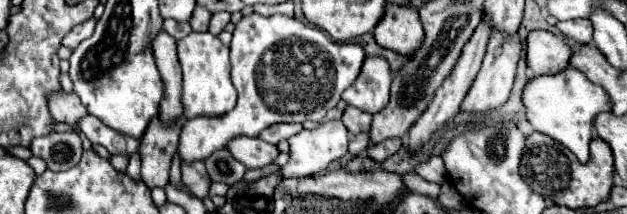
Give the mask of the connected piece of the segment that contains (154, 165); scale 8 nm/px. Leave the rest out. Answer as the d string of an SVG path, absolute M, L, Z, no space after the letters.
M154 118L140 144L140 156L142 156L142 180L150 188L164 188L168 184L170 164L178 148L178 136L180 136L180 124L164 126L158 118Z

